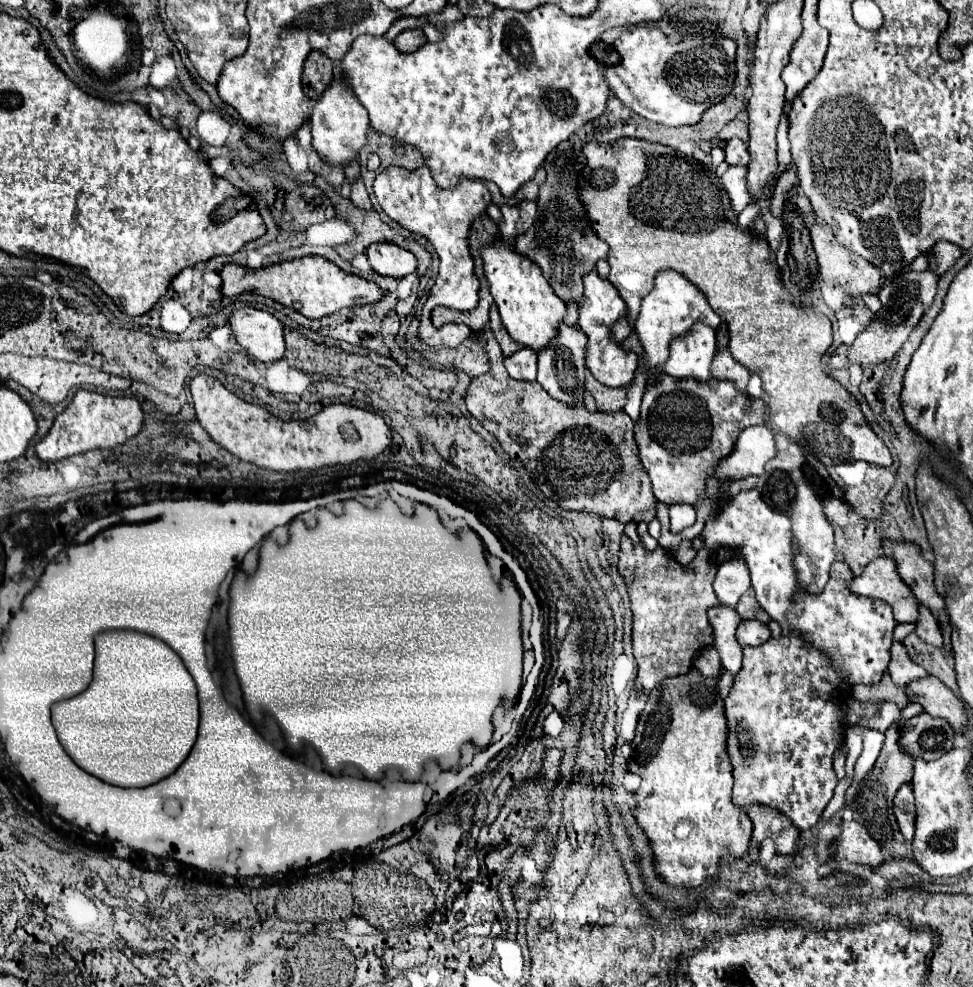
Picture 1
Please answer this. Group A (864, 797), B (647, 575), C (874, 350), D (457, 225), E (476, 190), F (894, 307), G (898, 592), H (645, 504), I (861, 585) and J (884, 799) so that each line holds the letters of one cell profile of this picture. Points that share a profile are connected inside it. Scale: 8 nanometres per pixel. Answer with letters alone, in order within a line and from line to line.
A J
B
C F
D E
G I
H

